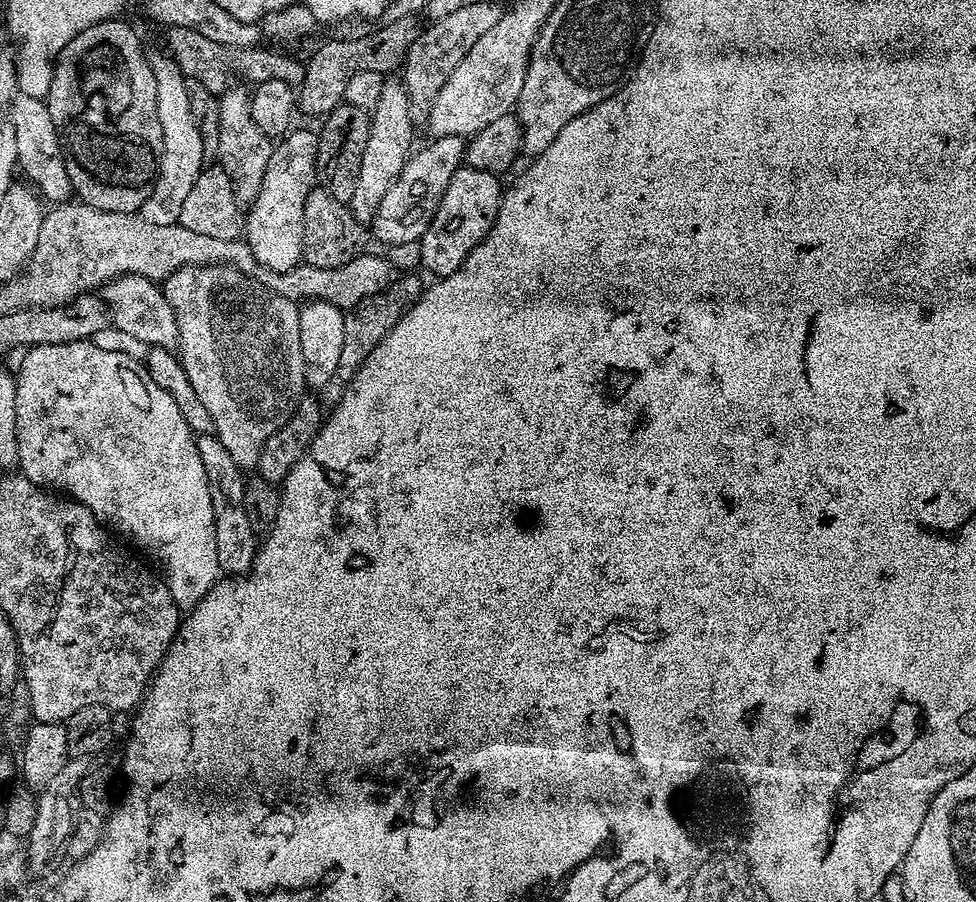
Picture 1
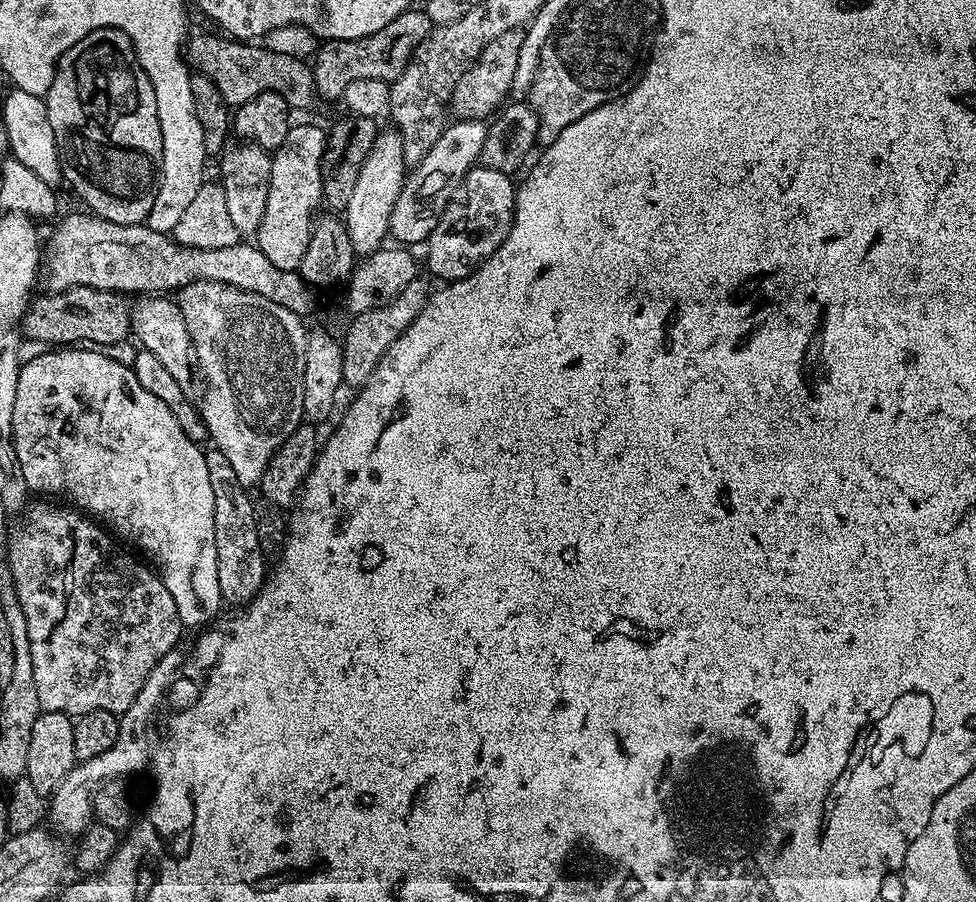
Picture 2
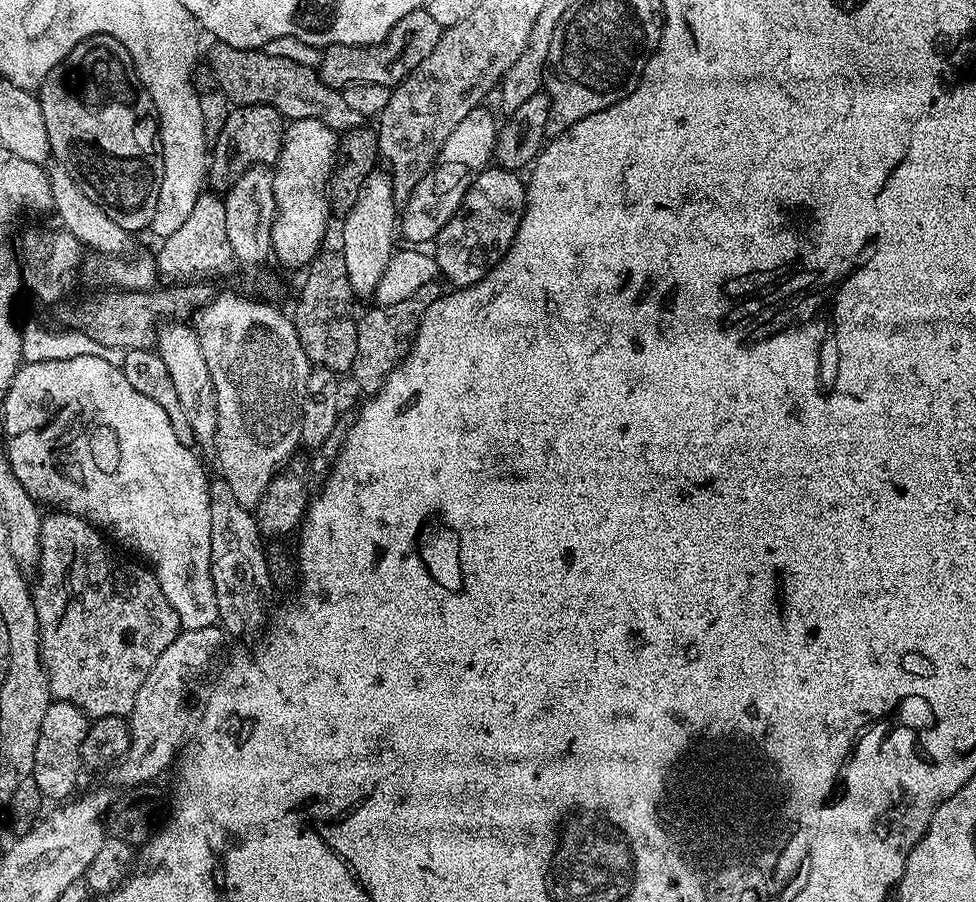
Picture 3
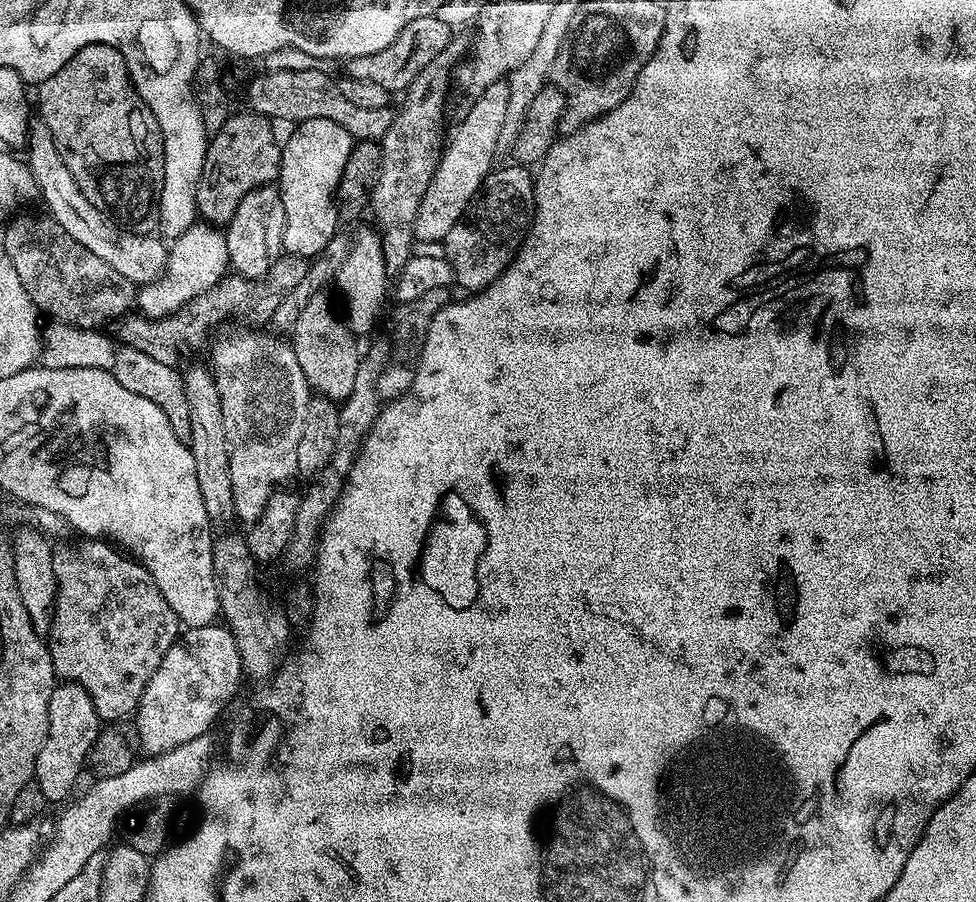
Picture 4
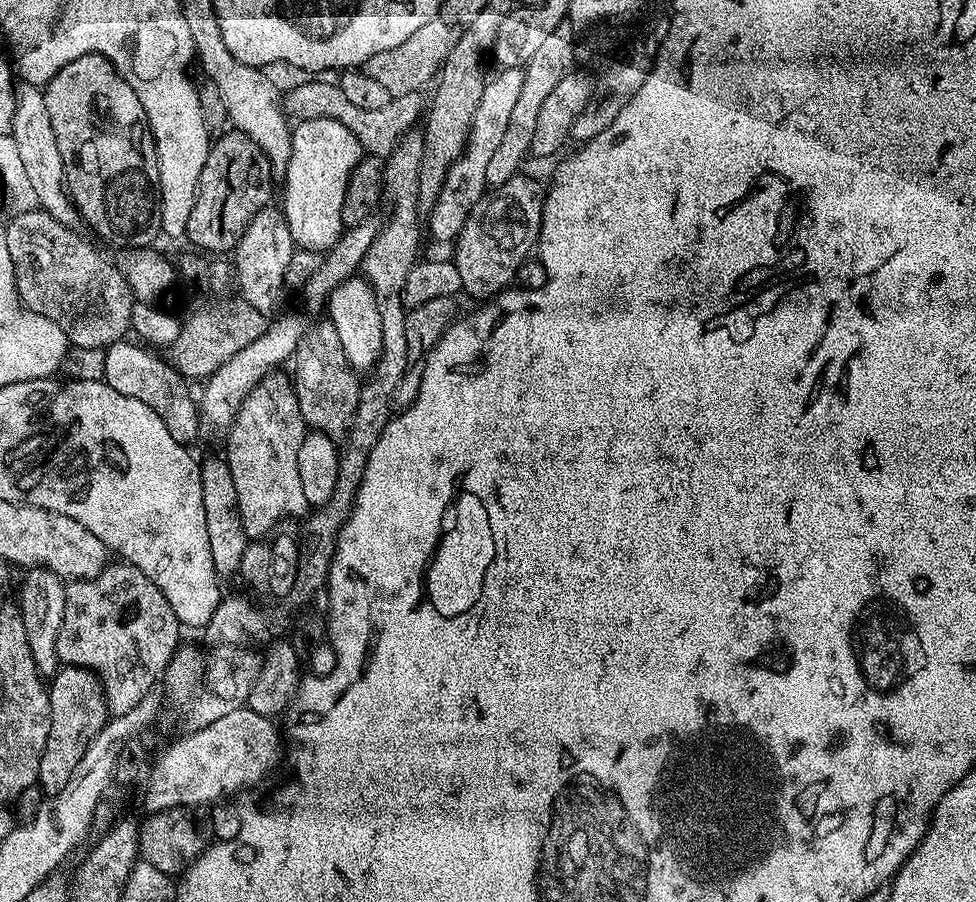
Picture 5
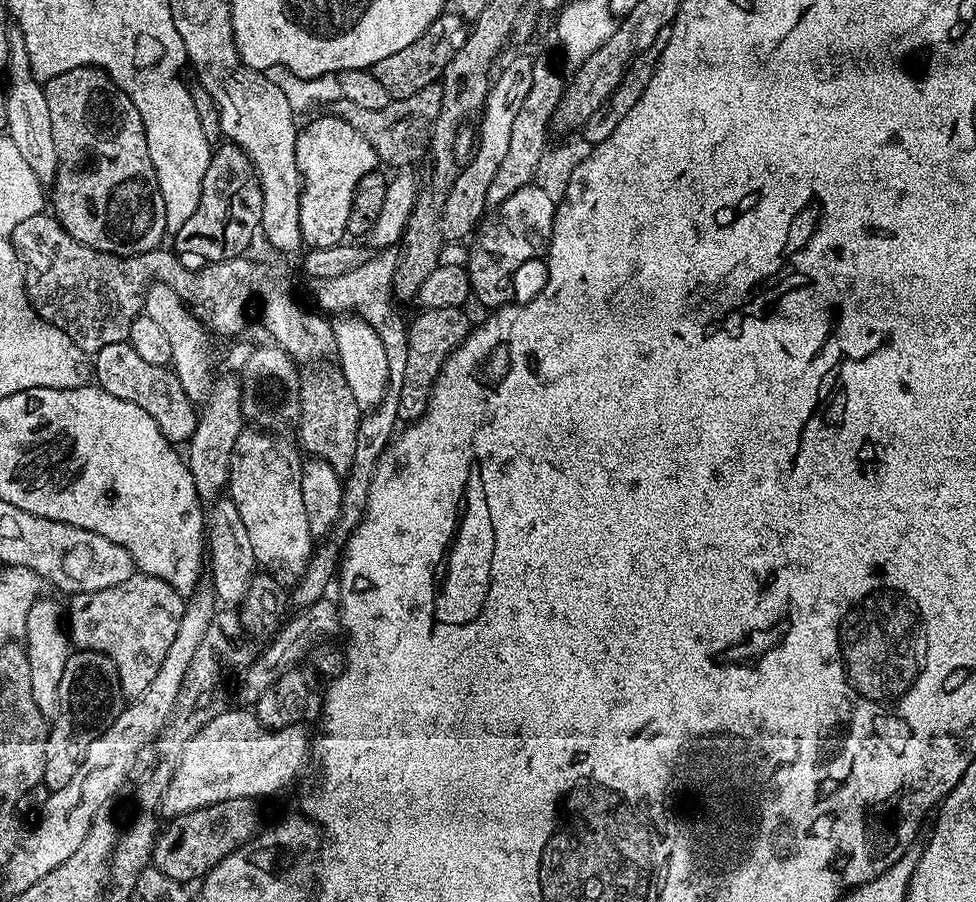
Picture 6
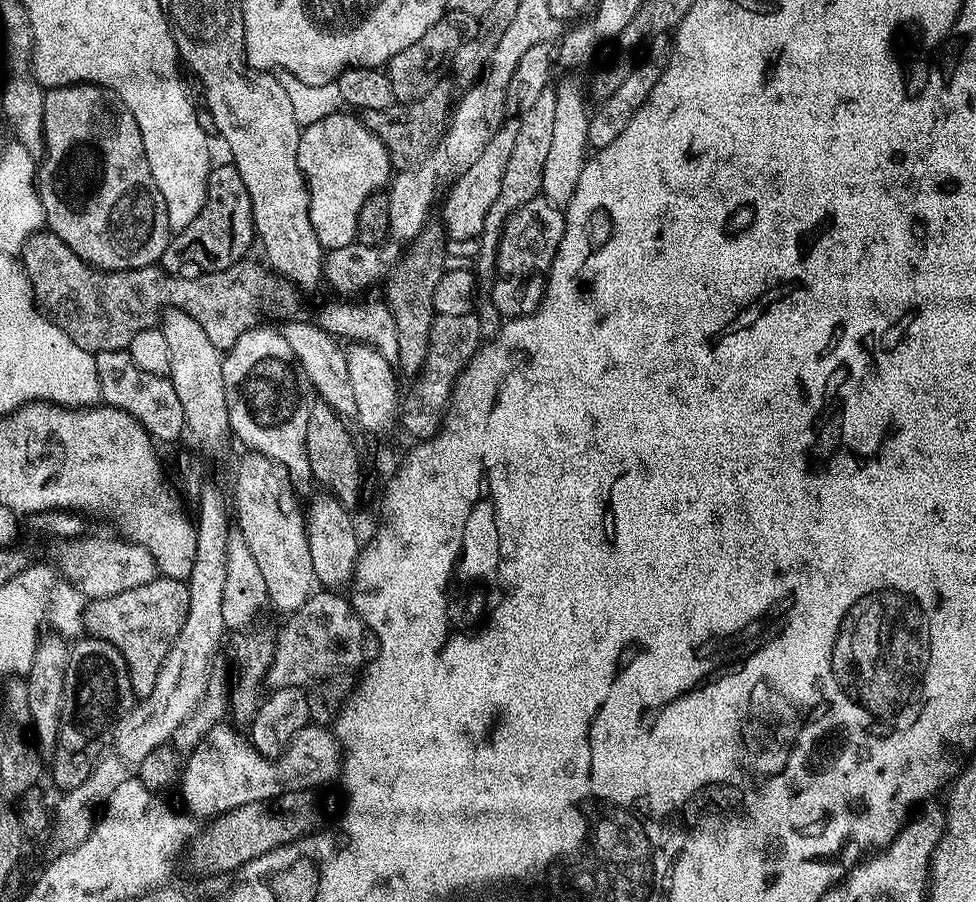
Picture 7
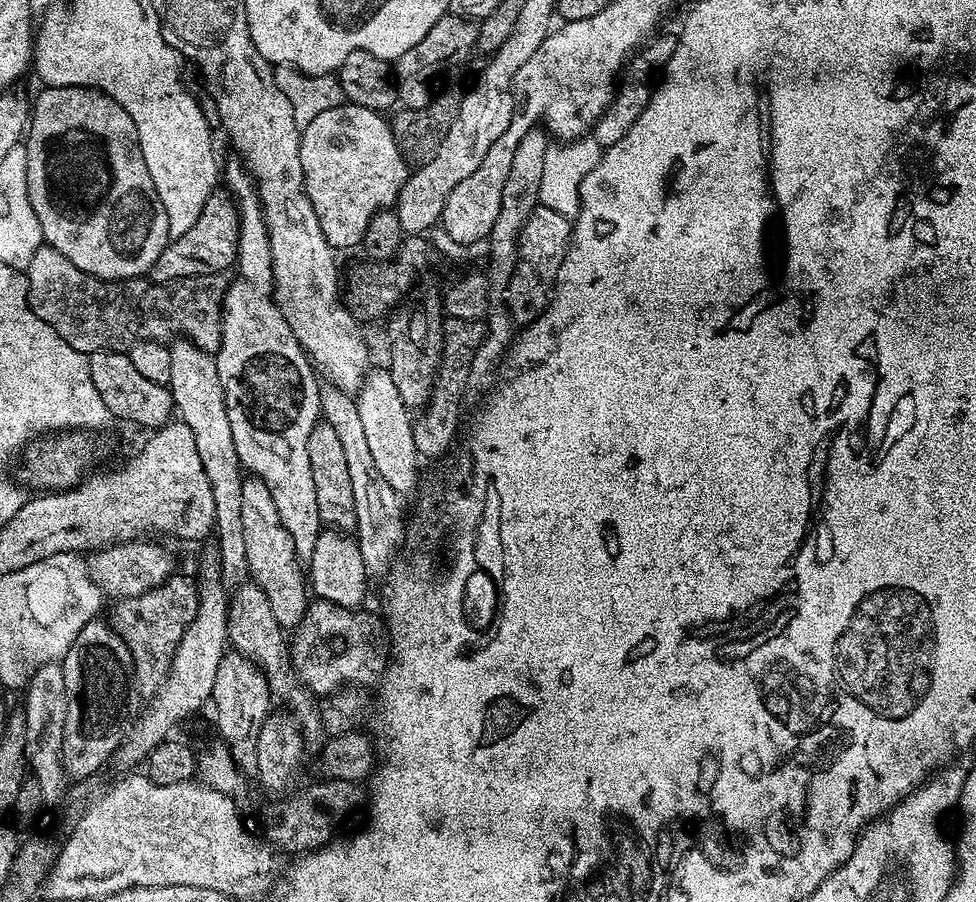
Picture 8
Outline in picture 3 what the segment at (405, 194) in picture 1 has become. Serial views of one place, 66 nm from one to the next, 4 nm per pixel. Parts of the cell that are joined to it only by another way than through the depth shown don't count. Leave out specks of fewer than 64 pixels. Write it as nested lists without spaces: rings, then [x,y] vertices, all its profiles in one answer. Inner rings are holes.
[[[454,126],[454,134],[446,138],[442,150],[438,154],[436,163],[431,170],[420,179],[418,186],[403,201],[402,211],[398,216],[398,228],[409,245],[428,246],[436,239],[436,235],[454,218],[466,190],[478,178],[478,174],[472,176],[472,168],[464,168],[464,128]]]

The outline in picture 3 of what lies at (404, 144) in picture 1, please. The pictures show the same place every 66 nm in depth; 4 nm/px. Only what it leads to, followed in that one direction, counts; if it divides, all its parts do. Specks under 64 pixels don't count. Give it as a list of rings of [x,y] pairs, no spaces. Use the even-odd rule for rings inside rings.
[[[377,170],[368,175],[358,202],[354,202],[348,215],[343,217],[342,224],[344,229],[340,232],[338,248],[344,254],[350,286],[357,297],[364,296],[367,292],[369,295],[375,289],[378,278],[382,278],[382,270],[386,270],[397,247],[398,202],[392,196],[392,178],[387,171]]]

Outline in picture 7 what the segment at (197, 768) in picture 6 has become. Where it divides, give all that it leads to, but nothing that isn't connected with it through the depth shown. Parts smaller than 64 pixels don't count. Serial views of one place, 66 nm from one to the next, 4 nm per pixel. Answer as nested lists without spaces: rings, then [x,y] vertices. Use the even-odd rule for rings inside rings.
[[[228,722],[215,724],[204,740],[191,749],[183,765],[178,781],[180,792],[184,795],[183,807],[197,817],[218,816],[221,812],[246,806],[246,802],[273,800],[283,792],[320,790],[323,784],[331,780],[333,783],[339,777],[342,749],[340,741],[327,727],[312,722],[308,727],[298,730],[296,737],[279,757],[280,765],[253,748],[247,735],[239,736],[235,730]]]

